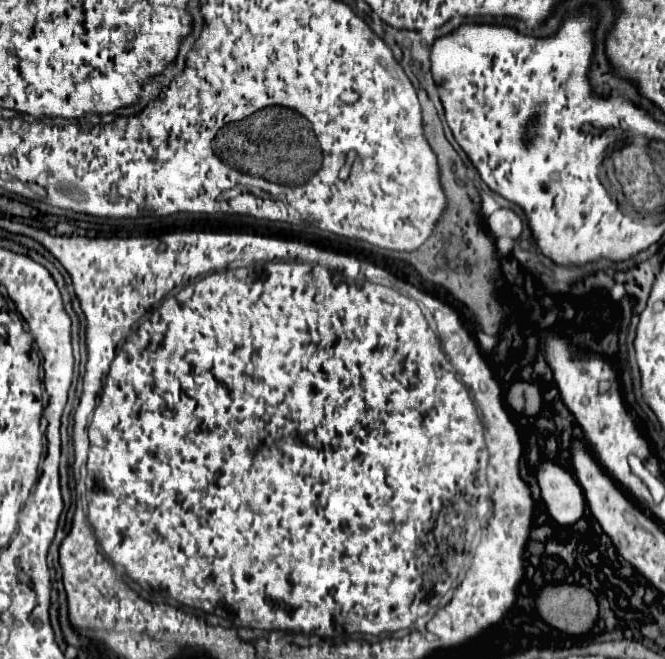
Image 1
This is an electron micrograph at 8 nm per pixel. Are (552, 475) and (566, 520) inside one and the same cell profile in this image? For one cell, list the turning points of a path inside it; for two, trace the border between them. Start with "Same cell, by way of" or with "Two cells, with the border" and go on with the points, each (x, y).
Same cell, by way of (562, 498)

